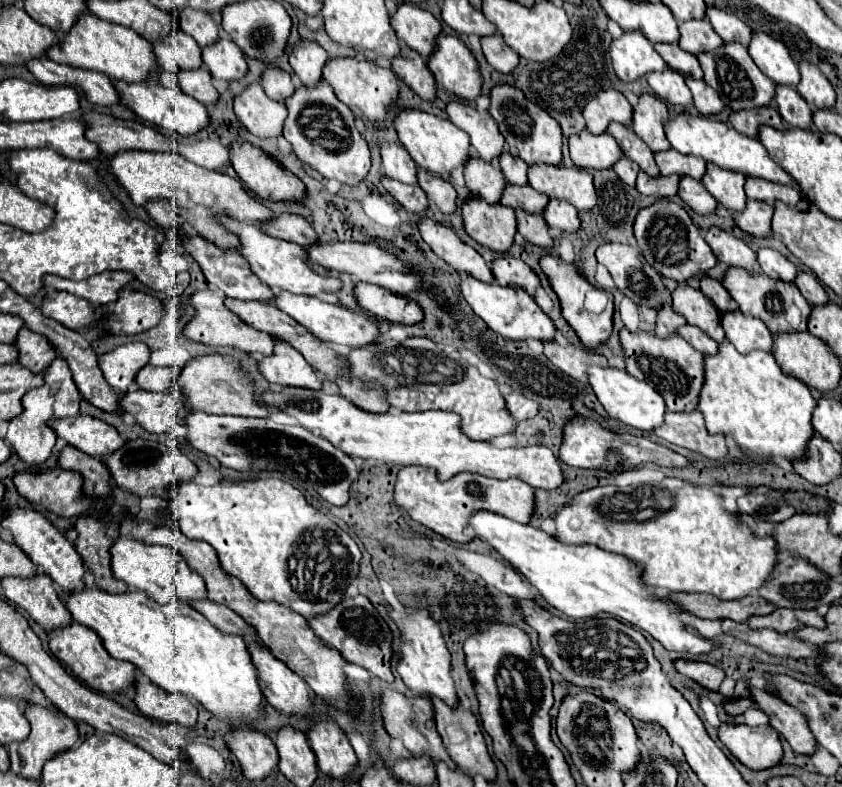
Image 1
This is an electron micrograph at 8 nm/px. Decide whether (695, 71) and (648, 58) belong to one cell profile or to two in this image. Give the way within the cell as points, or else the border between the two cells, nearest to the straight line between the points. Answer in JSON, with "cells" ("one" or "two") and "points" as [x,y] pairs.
{"cells":"two","points":[[654,45],[655,50],[659,53],[659,56],[663,58],[664,63],[667,64],[668,67]]}

